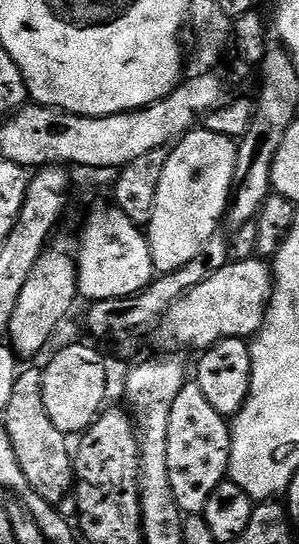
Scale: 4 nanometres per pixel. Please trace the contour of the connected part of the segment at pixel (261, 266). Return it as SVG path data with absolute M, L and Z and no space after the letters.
M251 258L249 260L234 260L233 262L226 264L220 270L216 270L216 274L212 274L212 278L208 278L208 282L200 282L200 286L196 286L191 292L186 292L176 301L165 314L163 314L160 323L157 325L156 333L166 344L171 344L171 349L182 350L178 348L198 348L197 350L205 350L212 347L216 342L221 340L227 340L228 338L237 338L238 340L246 340L247 338L253 338L257 336L262 325L266 322L266 309L270 306L270 294L272 291L272 268L265 259Z

